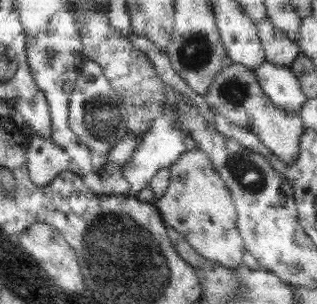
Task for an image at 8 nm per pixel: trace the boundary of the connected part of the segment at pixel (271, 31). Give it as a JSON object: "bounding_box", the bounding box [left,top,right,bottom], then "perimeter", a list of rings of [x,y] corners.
{"bounding_box":[256,17,301,67],"perimeter":[[[267,17],[257,23],[256,26],[258,38],[265,54],[265,61],[290,67],[295,58],[301,54],[297,43],[289,39],[283,31],[273,26]]]}

